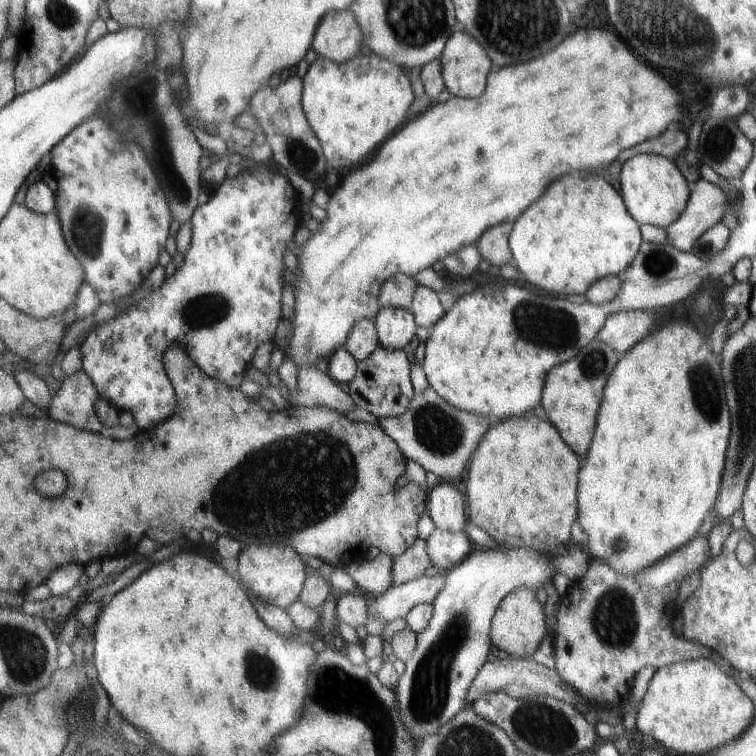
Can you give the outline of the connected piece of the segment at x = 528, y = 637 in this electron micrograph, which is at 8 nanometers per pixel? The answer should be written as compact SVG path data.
M522 587L509 594L494 619L492 636L502 653L507 651L514 657L532 658L538 652L538 644L546 636L546 616L538 604L538 593Z

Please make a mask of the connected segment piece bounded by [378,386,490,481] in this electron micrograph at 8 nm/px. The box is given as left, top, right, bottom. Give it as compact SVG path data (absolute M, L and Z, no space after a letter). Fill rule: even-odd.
M433 386L423 395L417 394L414 397L408 412L397 417L382 417L378 423L394 437L409 460L415 460L429 473L438 475L444 481L458 480L466 472L466 466L472 462L474 452L490 431L488 417L454 406L440 396Z

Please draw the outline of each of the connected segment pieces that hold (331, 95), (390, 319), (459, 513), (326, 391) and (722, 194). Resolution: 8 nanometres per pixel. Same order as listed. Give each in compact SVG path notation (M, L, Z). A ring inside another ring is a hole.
M378 53L360 55L345 63L318 56L305 76L305 109L325 148L330 164L338 170L354 168L374 154L400 130L416 102L410 74L398 63Z
M382 307L374 321L382 346L390 350L403 351L418 332L417 317L409 309Z
M446 482L430 490L428 512L438 528L442 530L462 530L468 527L468 504L458 488Z
M316 367L303 369L299 374L300 390L297 393L291 393L290 403L299 407L328 407L336 409L341 413L348 414L358 408L358 403L352 398L349 392L342 390L340 383L334 379L330 373L322 374Z
M698 179L685 211L665 228L670 245L683 253L690 253L694 241L722 221L728 202L726 192L720 186Z

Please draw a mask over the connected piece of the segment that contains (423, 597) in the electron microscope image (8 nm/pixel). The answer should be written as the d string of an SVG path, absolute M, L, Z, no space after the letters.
M438 572L435 577L424 575L402 586L393 586L387 593L373 596L375 602L369 602L369 614L389 622L407 618L419 604L434 604L446 583L447 572Z

